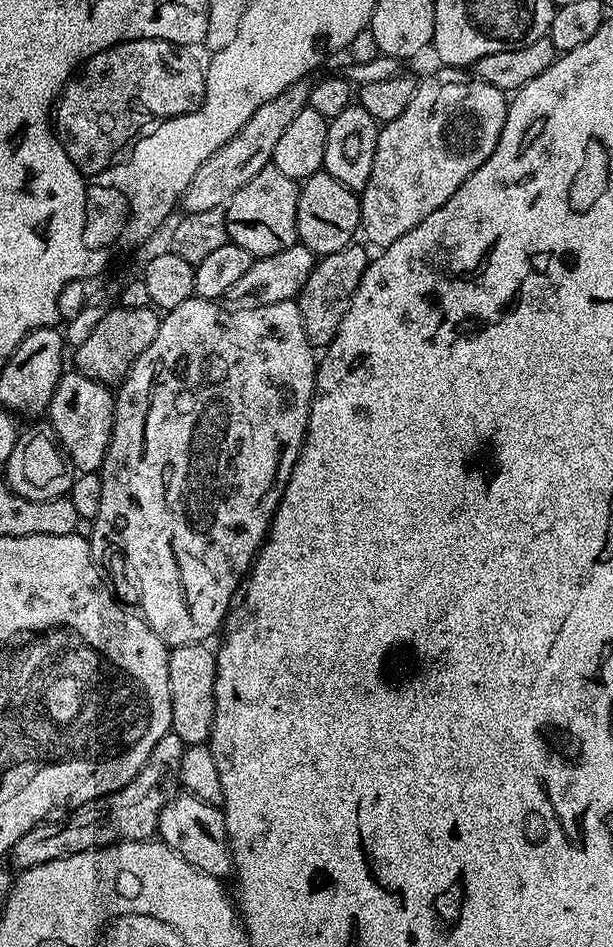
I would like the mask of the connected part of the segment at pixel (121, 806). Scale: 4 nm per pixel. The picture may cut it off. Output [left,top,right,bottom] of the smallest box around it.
[10,730,185,870]

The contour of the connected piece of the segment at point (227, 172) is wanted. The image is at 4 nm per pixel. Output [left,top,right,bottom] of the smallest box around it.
[180,76,315,213]

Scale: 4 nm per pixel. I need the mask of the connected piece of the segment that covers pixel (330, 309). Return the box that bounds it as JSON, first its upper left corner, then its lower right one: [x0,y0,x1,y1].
[298,243,370,349]

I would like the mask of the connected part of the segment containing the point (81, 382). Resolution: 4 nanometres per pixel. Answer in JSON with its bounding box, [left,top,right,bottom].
[46,370,116,473]

